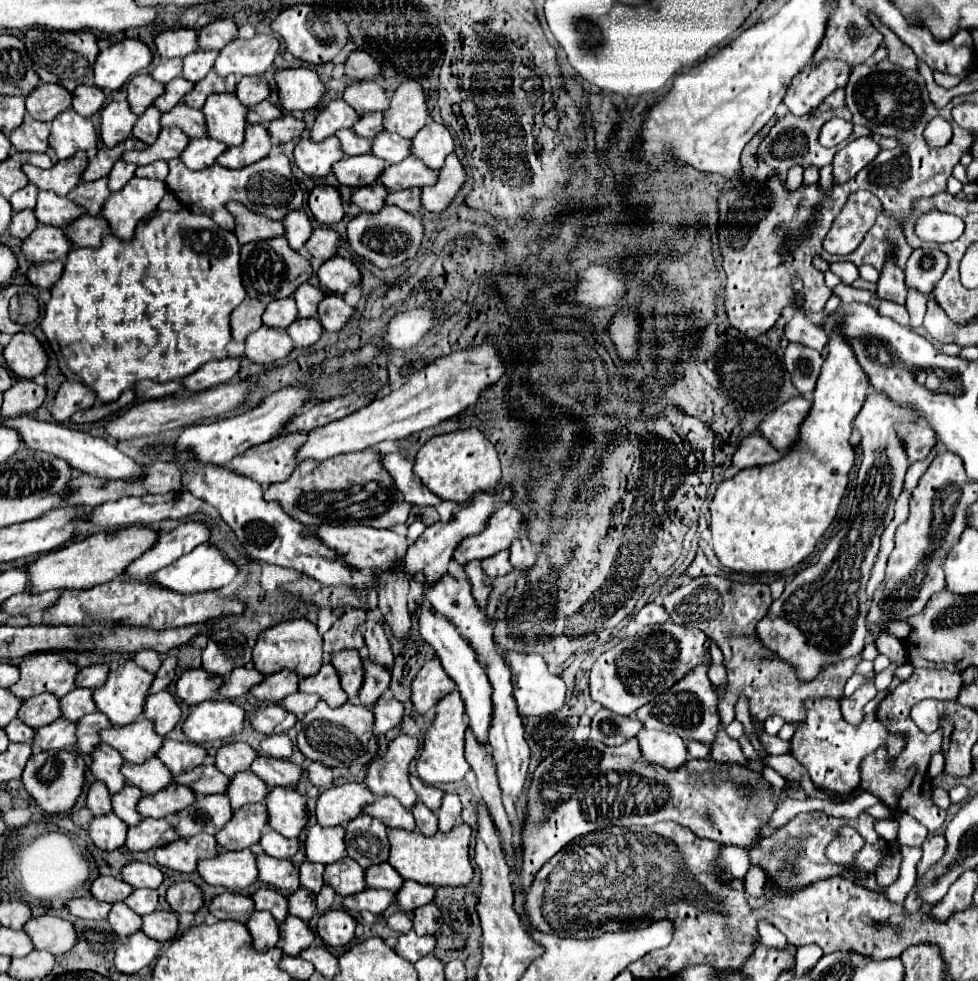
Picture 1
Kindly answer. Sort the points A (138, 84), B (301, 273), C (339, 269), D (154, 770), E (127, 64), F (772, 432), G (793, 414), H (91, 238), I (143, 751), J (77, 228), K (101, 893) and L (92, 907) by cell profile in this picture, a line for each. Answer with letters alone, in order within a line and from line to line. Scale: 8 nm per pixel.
A
B
C
D
E
F G
H J
I
K
L

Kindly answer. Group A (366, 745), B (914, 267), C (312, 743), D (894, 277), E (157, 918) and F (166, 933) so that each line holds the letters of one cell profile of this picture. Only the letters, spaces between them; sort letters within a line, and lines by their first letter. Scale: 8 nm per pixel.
A C
B
D
E F

